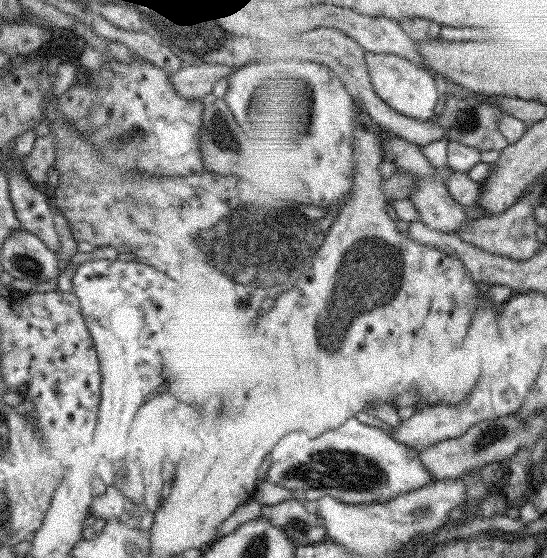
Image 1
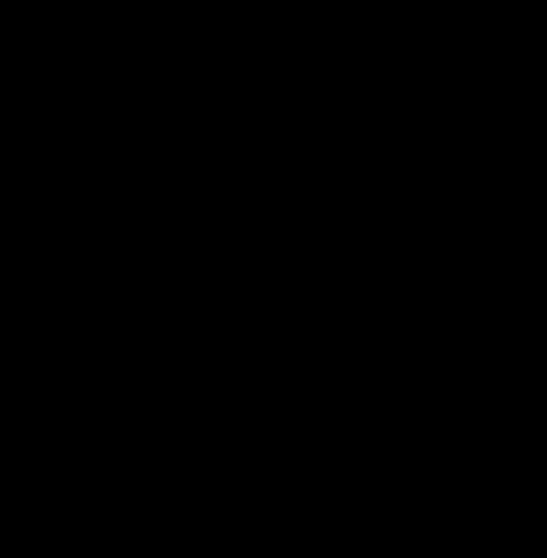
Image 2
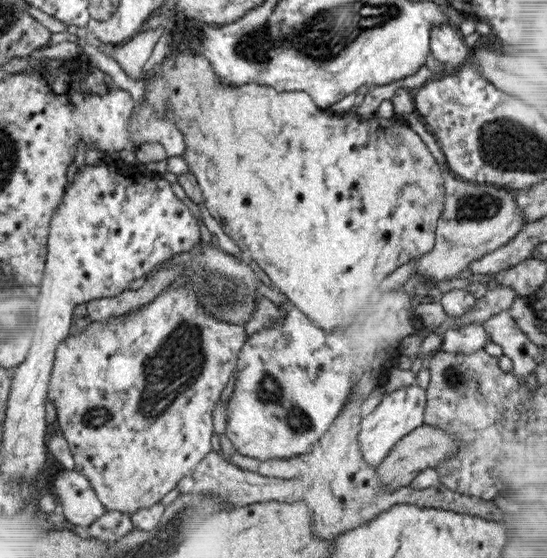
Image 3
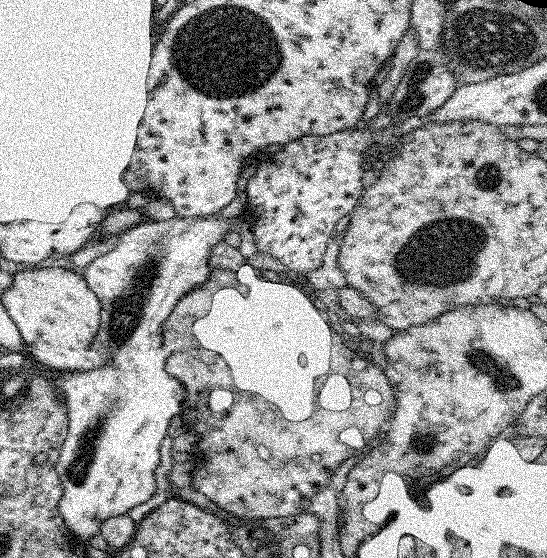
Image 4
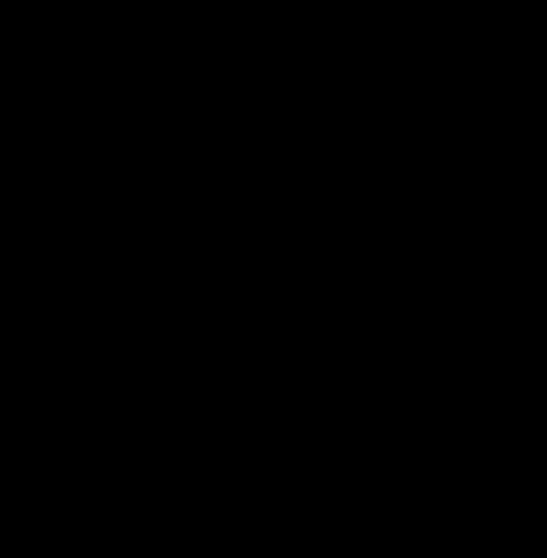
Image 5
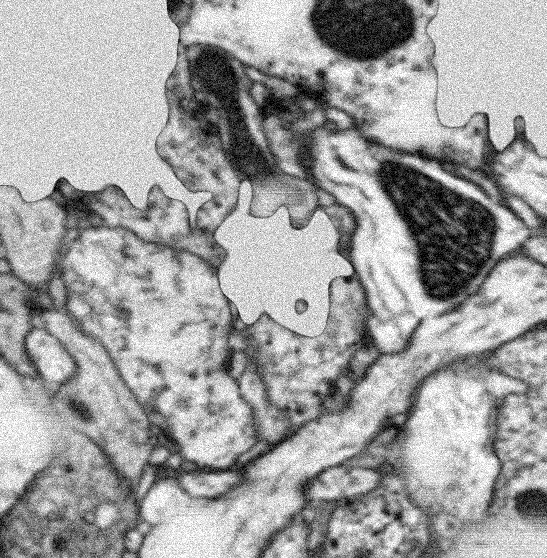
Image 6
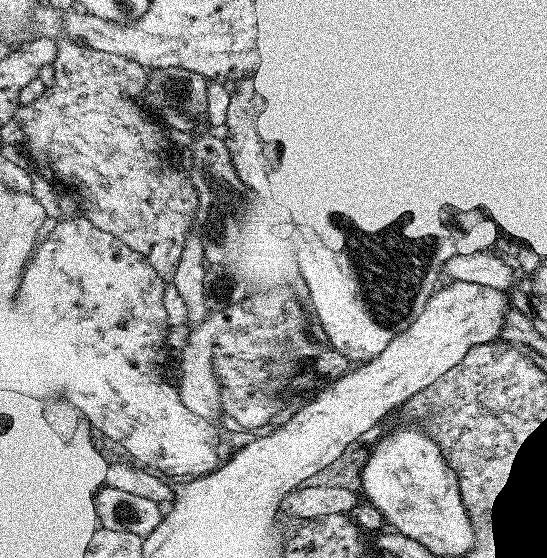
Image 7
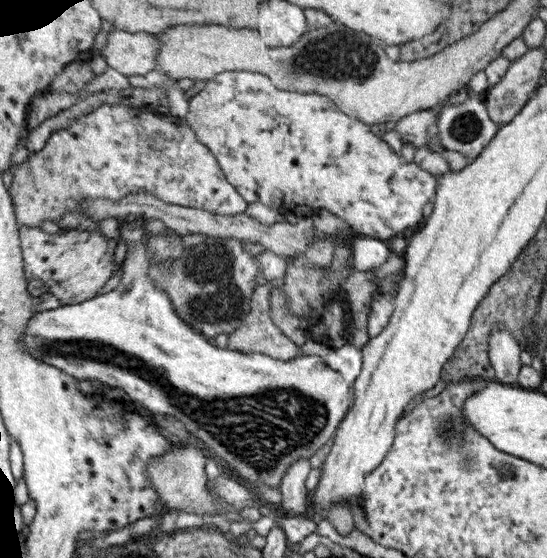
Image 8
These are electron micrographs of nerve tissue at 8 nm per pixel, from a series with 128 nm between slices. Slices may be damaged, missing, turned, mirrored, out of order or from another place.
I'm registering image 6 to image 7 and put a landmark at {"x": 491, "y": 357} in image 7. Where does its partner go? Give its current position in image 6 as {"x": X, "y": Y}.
{"x": 540, "y": 335}

